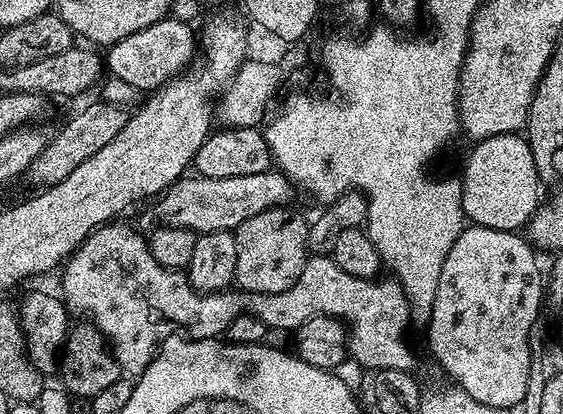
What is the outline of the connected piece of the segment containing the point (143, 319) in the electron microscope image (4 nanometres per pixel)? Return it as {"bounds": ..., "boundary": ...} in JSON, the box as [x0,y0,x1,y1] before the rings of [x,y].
{"bounds":[62,222,416,377],"boundary":[[[109,222],[100,225],[91,232],[91,234],[80,243],[79,248],[68,257],[66,263],[63,265],[62,273],[64,272],[64,292],[62,291],[62,299],[71,315],[76,318],[83,318],[85,321],[90,322],[94,327],[108,339],[108,347],[112,349],[112,357],[120,363],[121,369],[129,377],[139,377],[141,372],[148,369],[148,364],[156,353],[160,351],[164,341],[170,339],[171,336],[182,336],[190,340],[215,340],[223,337],[227,328],[236,318],[242,314],[253,316],[260,319],[266,326],[270,328],[287,328],[294,330],[298,326],[302,326],[302,322],[306,322],[315,316],[332,316],[336,320],[344,323],[344,327],[348,330],[348,356],[353,360],[357,360],[361,369],[375,370],[381,372],[382,370],[402,370],[403,372],[412,372],[415,369],[416,356],[412,353],[412,348],[408,345],[408,328],[412,324],[412,307],[408,305],[408,299],[404,293],[404,288],[400,281],[395,278],[377,278],[375,280],[367,280],[366,278],[356,278],[354,274],[346,274],[346,270],[342,270],[342,266],[338,266],[332,260],[331,255],[324,254],[324,256],[316,256],[316,254],[309,255],[306,266],[302,270],[302,274],[298,278],[298,282],[294,282],[294,286],[290,286],[290,290],[278,290],[277,292],[246,292],[243,290],[225,290],[214,292],[201,292],[196,289],[188,279],[183,271],[173,270],[170,268],[163,268],[158,261],[151,256],[149,248],[149,241],[144,236],[140,237],[134,229],[128,224],[120,224],[121,222]]]}

